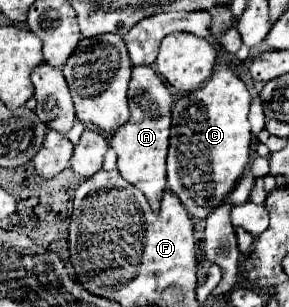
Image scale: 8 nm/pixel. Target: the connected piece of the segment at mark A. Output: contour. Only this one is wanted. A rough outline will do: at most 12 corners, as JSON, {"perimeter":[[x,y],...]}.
{"perimeter":[[133,67],[131,119],[111,137],[121,177],[159,213],[173,97]]}

